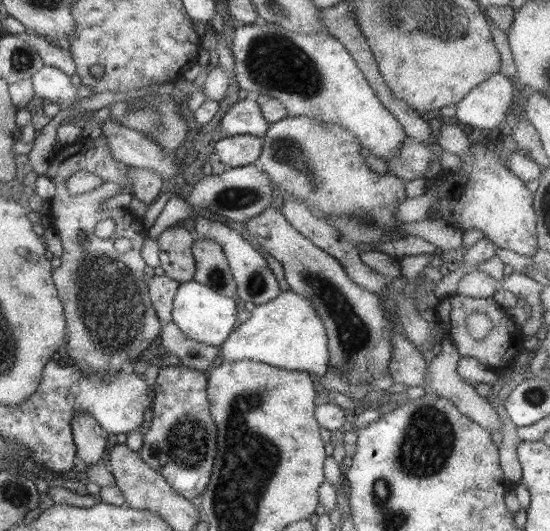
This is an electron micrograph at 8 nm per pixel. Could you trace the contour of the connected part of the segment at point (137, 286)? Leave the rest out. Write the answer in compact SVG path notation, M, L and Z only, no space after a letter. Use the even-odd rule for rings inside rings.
M100 134L96 140L79 138L74 143L64 144L57 150L49 160L45 176L55 184L54 195L49 200L50 210L48 217L54 232L59 236L61 247L61 264L51 272L53 285L58 294L60 304L63 308L65 318L65 329L67 329L65 346L66 354L71 358L75 367L88 370L86 374L99 373L102 378L108 378L109 373L121 370L124 362L137 360L141 352L145 350L160 335L161 322L157 319L152 308L152 302L148 296L148 286L144 284L142 277L144 261L140 258L141 246L146 239L146 229L142 223L124 208L107 209L102 202L115 194L129 193L129 177L127 177L127 165L115 161L111 155L111 149L105 141L105 135ZM84 170L93 172L99 177L101 184L88 192L81 194L69 194L66 186L66 179L75 172ZM111 218L116 224L116 229L105 240L101 240L94 234L95 224L99 220ZM124 238L131 244L131 249L124 254L114 250L114 243Z

